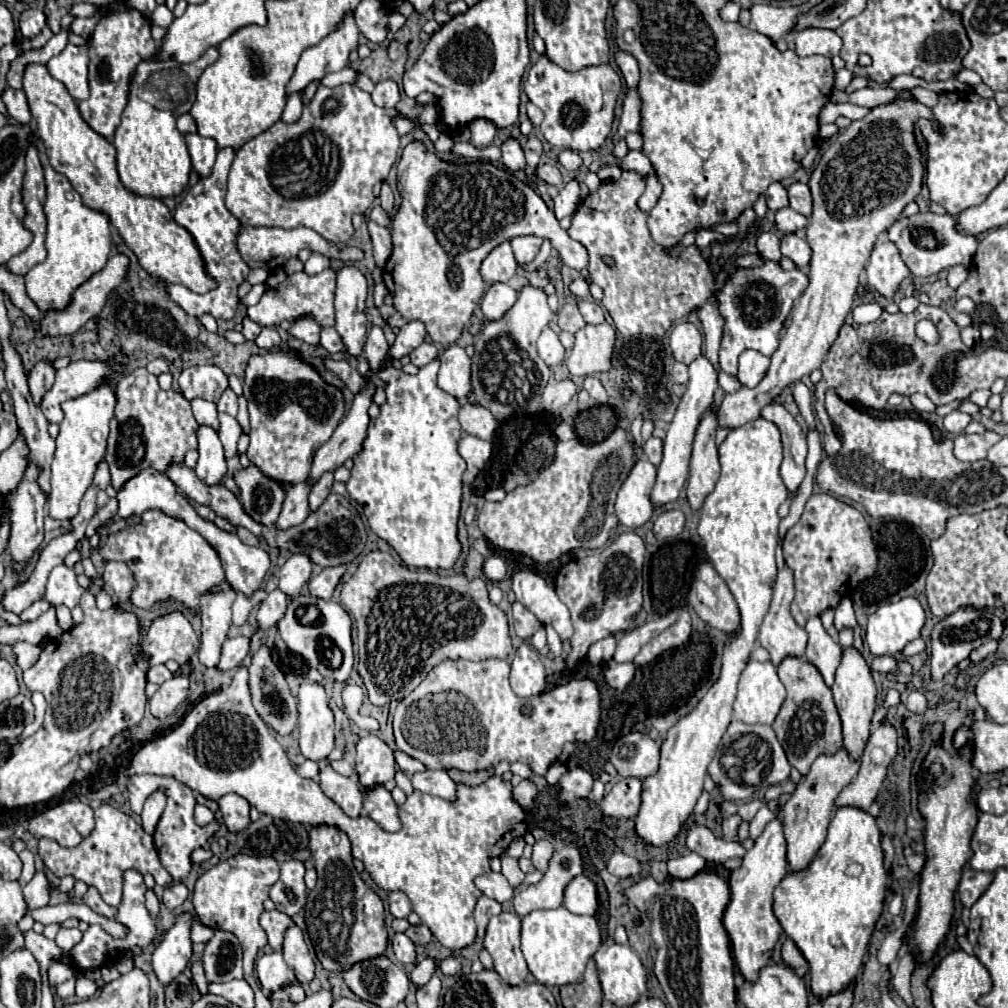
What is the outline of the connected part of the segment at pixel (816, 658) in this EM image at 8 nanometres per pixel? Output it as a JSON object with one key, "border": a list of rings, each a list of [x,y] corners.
{"border":[[[811,617],[805,623],[805,631],[809,633],[805,657],[817,665],[819,673],[823,675],[825,683],[831,687],[835,679],[835,671],[841,663],[841,647],[831,639],[831,635],[823,629],[819,617]]]}

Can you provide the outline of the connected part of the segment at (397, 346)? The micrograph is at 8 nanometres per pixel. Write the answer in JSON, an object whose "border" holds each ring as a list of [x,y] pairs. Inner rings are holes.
{"border":[[[409,321],[401,327],[399,335],[395,337],[395,343],[389,347],[387,357],[385,357],[385,365],[383,367],[391,367],[391,359],[401,359],[405,355],[409,355],[413,349],[417,349],[423,339],[425,339],[425,325],[421,321]]]}

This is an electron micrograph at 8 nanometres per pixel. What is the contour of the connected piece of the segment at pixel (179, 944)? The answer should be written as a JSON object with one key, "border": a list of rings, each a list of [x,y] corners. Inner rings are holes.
{"border":[[[189,913],[179,915],[175,927],[171,927],[165,933],[163,941],[153,951],[153,971],[163,987],[175,981],[191,959],[191,939],[189,939],[191,923],[193,915]]]}

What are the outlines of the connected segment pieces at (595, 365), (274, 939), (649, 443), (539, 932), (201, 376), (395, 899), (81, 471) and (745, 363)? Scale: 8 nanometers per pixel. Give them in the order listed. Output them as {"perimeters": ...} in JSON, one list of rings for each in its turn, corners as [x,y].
{"perimeters":[[[[603,321],[599,325],[585,325],[575,333],[575,345],[567,357],[567,367],[575,377],[587,377],[595,371],[611,367],[615,343],[615,329]]],[[[265,911],[261,915],[261,927],[265,929],[267,937],[269,937],[269,945],[275,949],[275,951],[281,951],[281,945],[283,945],[283,935],[285,935],[285,929],[289,929],[289,925],[295,925],[293,919],[281,911]]],[[[649,437],[643,445],[643,453],[645,453],[645,459],[651,461],[655,467],[661,463],[661,453],[663,453],[663,441],[661,439],[655,439],[655,437]]],[[[563,905],[557,909],[541,909],[521,919],[521,951],[529,971],[543,985],[567,985],[583,979],[587,961],[601,945],[601,931],[595,917],[573,915]]],[[[195,365],[183,369],[179,375],[179,393],[187,399],[205,399],[217,403],[221,393],[227,389],[227,375],[215,365]]],[[[403,891],[389,893],[389,911],[393,913],[393,917],[407,917],[413,911],[409,897]]],[[[101,383],[97,389],[69,399],[61,405],[65,419],[59,425],[57,435],[57,451],[51,463],[51,517],[53,519],[71,519],[77,515],[79,501],[83,493],[89,489],[97,465],[103,461],[107,437],[109,437],[109,421],[113,417],[117,397],[113,393],[113,383]]],[[[747,349],[745,353],[741,353],[739,357],[739,381],[745,387],[755,387],[767,373],[769,369],[769,359],[761,353],[757,353],[755,349]]]]}

